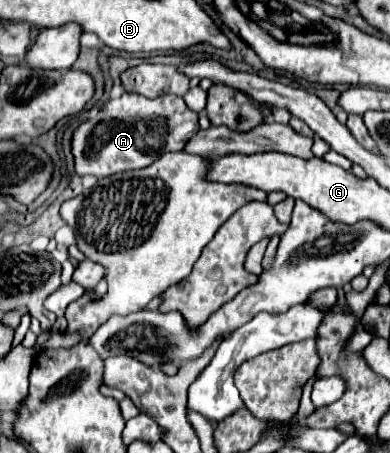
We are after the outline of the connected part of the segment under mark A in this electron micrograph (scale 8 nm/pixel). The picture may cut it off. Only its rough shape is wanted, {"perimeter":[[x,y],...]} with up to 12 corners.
{"perimeter":[[125,92],[71,136],[77,176],[139,170],[199,130],[179,96]]}

